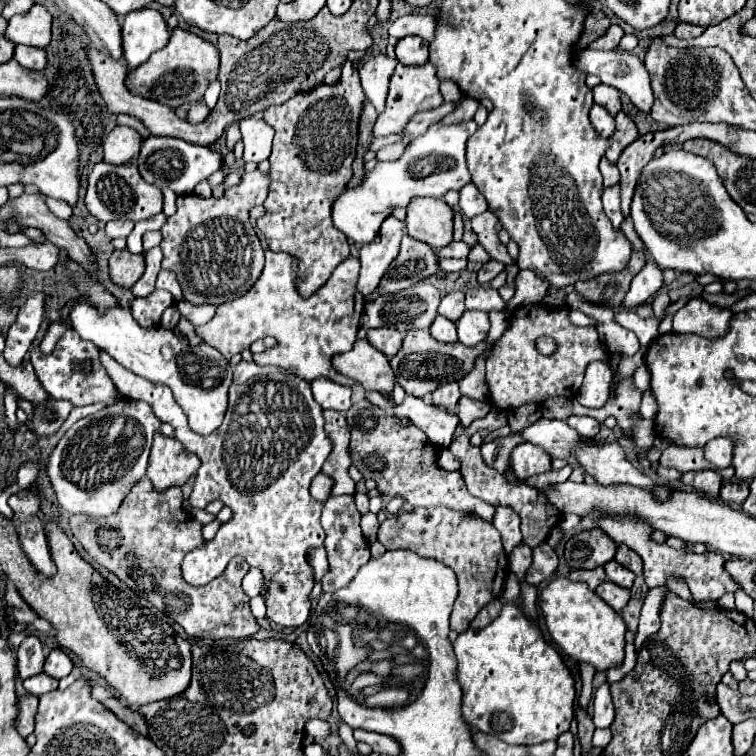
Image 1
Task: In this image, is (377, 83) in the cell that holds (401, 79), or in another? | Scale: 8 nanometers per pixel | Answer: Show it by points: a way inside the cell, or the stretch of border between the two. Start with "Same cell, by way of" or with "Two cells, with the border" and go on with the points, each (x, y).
Two cells, with the border (378, 114), (381, 114), (384, 111), (384, 106), (387, 100), (389, 81), (398, 62)

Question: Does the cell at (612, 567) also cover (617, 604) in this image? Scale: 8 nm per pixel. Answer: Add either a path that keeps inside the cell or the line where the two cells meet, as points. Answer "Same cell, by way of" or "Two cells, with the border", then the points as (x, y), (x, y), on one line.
Two cells, with the border (607, 580), (612, 581), (613, 583), (615, 583), (615, 585), (619, 585), (619, 587), (624, 587), (625, 589), (630, 590)

